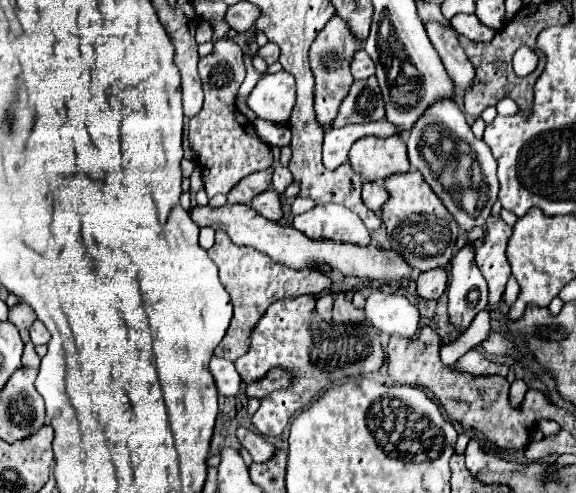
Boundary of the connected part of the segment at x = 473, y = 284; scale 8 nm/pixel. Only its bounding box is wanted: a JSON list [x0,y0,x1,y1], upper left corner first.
[447,247,487,333]

